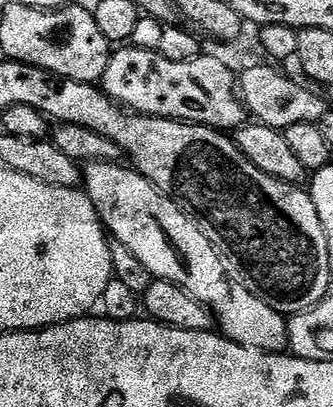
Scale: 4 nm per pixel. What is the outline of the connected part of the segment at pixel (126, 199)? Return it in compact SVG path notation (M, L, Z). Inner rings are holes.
M90 163L83 171L83 190L95 205L98 217L112 238L123 241L143 265L147 265L154 279L166 279L183 288L188 295L195 297L204 307L213 312L216 326L220 334L233 343L251 349L259 349L270 353L281 353L289 346L289 325L286 316L281 315L271 305L259 298L257 292L250 289L244 282L236 283L229 276L222 254L213 246L209 238L199 229L199 225L185 214L173 200L162 195L152 183L146 181L132 166L116 163Z

